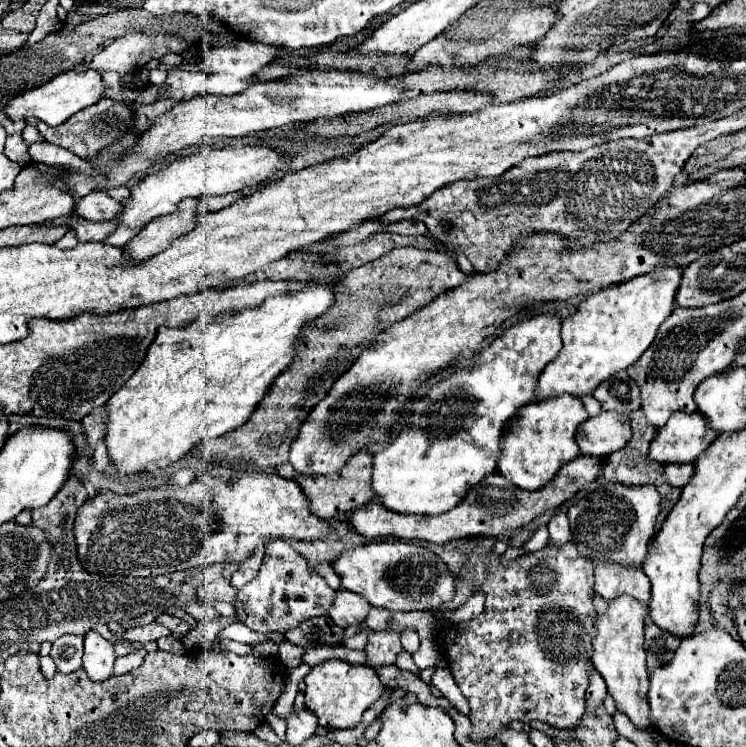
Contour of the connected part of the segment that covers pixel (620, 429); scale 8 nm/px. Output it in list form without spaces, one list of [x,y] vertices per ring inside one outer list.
[[[602,411],[600,415],[590,417],[580,425],[576,443],[582,455],[608,457],[610,453],[622,449],[630,441],[630,437],[630,417],[614,411]]]

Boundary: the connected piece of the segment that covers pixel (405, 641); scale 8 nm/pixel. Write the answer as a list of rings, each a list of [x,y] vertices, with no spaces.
[[[404,631],[402,633],[402,649],[410,655],[414,655],[418,649],[420,649],[420,639],[418,639],[418,633],[414,631]]]

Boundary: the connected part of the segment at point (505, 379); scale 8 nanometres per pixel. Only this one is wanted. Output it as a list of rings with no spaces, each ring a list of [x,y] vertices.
[[[556,315],[522,319],[482,351],[478,367],[456,371],[442,383],[434,385],[430,397],[420,399],[420,413],[416,411],[408,415],[408,423],[416,423],[416,427],[404,427],[384,451],[374,455],[372,489],[378,495],[378,501],[396,513],[440,515],[456,507],[466,497],[470,487],[480,483],[486,475],[496,473],[500,439],[506,433],[508,423],[518,415],[520,407],[536,401],[534,389],[538,377],[562,349],[560,325],[562,321]]]

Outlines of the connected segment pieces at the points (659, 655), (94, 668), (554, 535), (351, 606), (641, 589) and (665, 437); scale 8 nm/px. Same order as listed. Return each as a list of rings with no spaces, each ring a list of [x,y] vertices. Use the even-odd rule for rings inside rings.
[[[646,625],[644,649],[646,649],[646,655],[648,655],[648,671],[670,663],[678,645],[680,645],[678,637],[662,631],[656,625]]]
[[[90,631],[84,637],[84,671],[92,681],[104,681],[112,675],[116,661],[116,651],[110,641],[106,641],[96,631]]]
[[[558,513],[552,517],[552,521],[548,523],[548,545],[554,547],[562,547],[570,541],[570,525],[568,525],[568,517],[566,513]]]
[[[338,591],[336,599],[334,599],[334,605],[330,609],[330,617],[332,621],[346,629],[350,625],[358,625],[358,623],[364,623],[368,613],[370,613],[372,605],[368,601],[364,601],[364,597],[358,597],[356,593],[346,593],[346,591]]]
[[[596,563],[596,593],[604,601],[614,601],[620,595],[630,595],[646,609],[650,603],[650,579],[642,569],[626,569],[614,563]]]
[[[674,413],[670,421],[656,431],[652,443],[650,443],[650,457],[658,463],[694,463],[698,455],[708,449],[708,445],[718,437],[714,429],[706,423],[706,419],[700,413]]]

